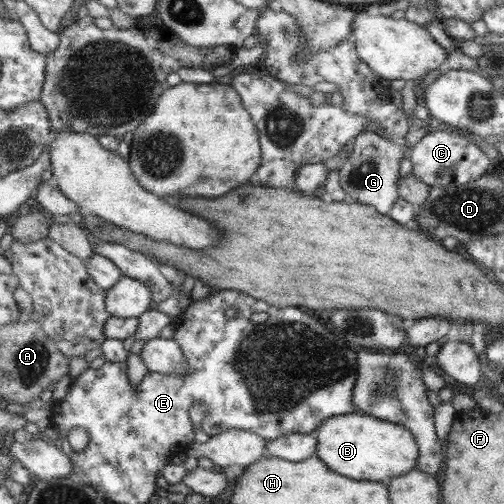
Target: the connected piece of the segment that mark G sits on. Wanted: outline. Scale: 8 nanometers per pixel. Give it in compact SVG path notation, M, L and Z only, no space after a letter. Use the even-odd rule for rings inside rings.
M367 131L358 134L353 139L351 154L338 170L338 185L344 192L347 201L371 205L380 215L387 215L391 206L400 196L397 193L397 180L399 180L399 162L407 158L404 142L389 141Z

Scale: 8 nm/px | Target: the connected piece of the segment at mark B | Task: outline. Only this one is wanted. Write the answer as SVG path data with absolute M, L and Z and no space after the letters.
M359 412L323 418L311 432L317 458L333 472L351 480L386 482L415 469L417 443L401 425Z

